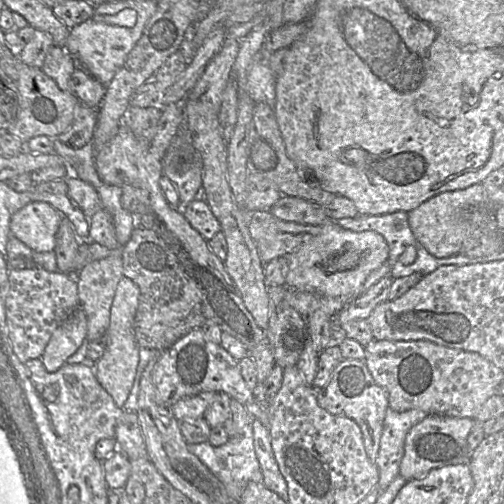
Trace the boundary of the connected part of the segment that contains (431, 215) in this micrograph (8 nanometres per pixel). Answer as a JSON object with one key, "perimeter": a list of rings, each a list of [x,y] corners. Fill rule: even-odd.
{"perimeter":[[[482,183],[465,189],[447,191],[433,196],[408,212],[408,224],[415,239],[433,256],[446,258],[461,254],[461,248],[468,237],[469,213],[475,208],[486,208],[488,195]]]}

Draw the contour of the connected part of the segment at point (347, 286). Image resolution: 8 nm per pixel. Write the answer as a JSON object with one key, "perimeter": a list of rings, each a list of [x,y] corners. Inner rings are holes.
{"perimeter":[[[329,219],[321,227],[319,235],[287,255],[288,272],[285,285],[288,288],[316,292],[349,302],[361,293],[370,272],[388,260],[388,244],[376,231],[354,232],[342,228],[334,220]]]}

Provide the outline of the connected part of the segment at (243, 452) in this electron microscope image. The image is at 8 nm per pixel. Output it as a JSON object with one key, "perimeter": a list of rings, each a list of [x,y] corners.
{"perimeter":[[[252,415],[242,430],[242,433],[218,447],[212,446],[208,441],[198,444],[188,444],[188,450],[197,456],[209,470],[223,483],[227,494],[236,501],[240,502],[241,494],[249,482],[263,483],[263,475],[259,461],[256,457],[253,443],[253,421]]]}

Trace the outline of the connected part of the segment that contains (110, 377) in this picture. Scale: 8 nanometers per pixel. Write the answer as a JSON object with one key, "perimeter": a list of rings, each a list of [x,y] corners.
{"perimeter":[[[123,276],[118,283],[110,311],[110,324],[106,332],[106,350],[94,364],[95,376],[101,386],[112,397],[117,407],[123,408],[139,363],[139,345],[134,335],[134,319],[139,304],[139,287],[131,279]]]}

